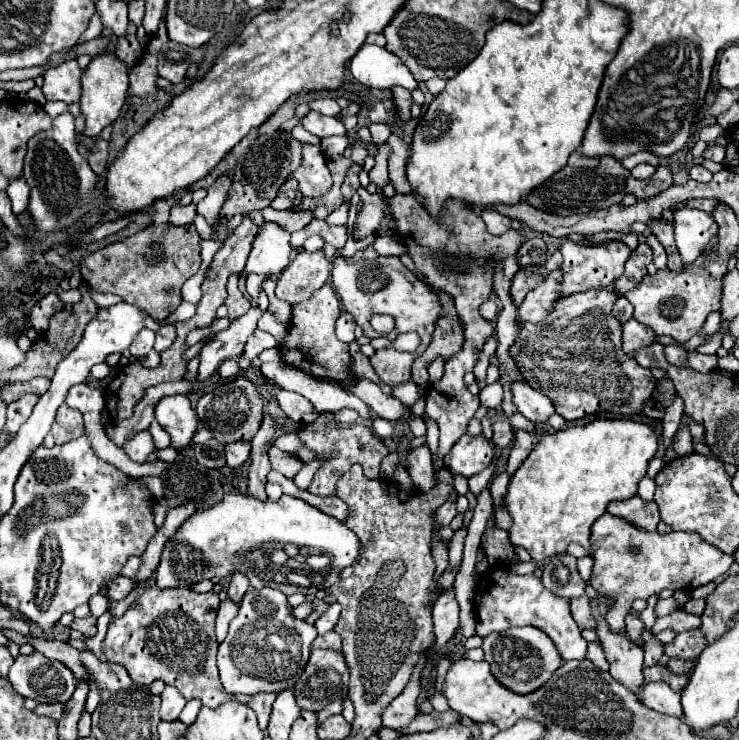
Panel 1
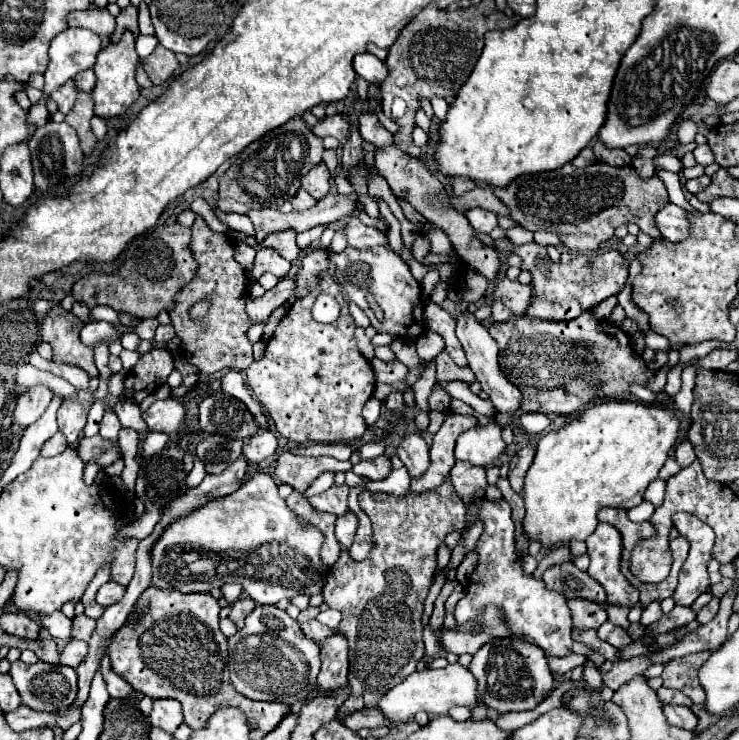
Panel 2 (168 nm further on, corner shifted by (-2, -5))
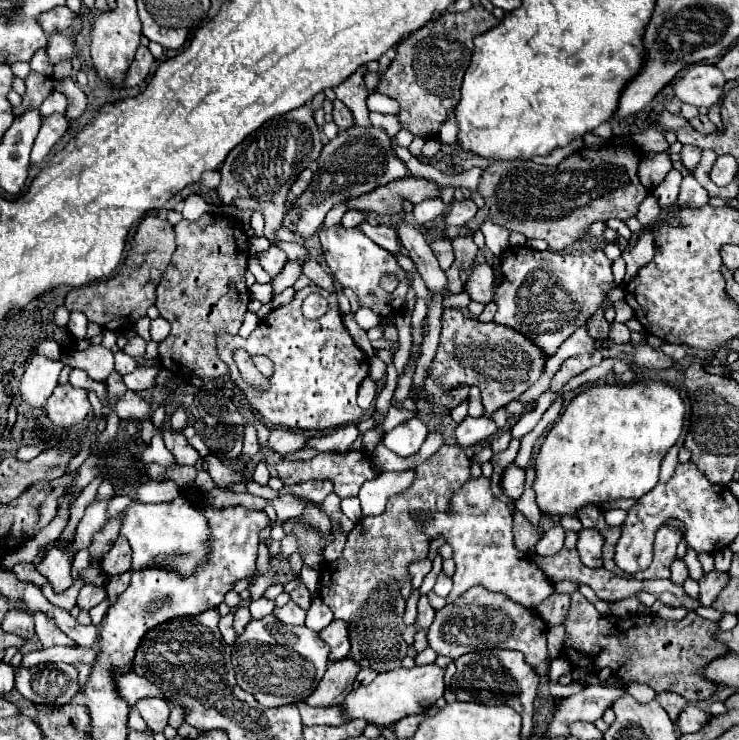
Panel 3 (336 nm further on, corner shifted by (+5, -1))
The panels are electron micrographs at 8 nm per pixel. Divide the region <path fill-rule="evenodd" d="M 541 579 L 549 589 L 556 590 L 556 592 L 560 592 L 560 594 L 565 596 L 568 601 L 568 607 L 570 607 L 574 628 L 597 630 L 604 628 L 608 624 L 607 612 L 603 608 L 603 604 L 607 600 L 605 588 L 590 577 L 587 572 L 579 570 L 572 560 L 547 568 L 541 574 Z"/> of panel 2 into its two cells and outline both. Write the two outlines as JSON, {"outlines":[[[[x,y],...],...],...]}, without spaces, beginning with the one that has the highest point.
{"outlines":[[[[572,560],[547,568],[541,579],[549,589],[560,592],[566,599],[593,600],[600,605],[606,603],[605,588],[587,572],[579,570]]],[[[567,599],[572,615],[573,627],[582,629],[601,629],[608,624],[607,612],[603,605],[587,599]]]]}

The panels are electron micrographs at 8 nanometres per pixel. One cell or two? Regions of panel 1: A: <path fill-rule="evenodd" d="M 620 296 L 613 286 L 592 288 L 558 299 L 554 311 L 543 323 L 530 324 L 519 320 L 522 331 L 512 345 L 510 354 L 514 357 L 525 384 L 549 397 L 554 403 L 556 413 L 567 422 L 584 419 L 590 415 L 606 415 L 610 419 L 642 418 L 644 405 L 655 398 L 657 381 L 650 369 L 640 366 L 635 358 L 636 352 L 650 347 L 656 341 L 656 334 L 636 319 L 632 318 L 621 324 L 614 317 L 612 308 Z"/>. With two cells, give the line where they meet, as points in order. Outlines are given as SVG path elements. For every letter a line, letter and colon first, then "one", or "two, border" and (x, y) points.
A: two, border (622, 324), (622, 349), (630, 359), (634, 360)

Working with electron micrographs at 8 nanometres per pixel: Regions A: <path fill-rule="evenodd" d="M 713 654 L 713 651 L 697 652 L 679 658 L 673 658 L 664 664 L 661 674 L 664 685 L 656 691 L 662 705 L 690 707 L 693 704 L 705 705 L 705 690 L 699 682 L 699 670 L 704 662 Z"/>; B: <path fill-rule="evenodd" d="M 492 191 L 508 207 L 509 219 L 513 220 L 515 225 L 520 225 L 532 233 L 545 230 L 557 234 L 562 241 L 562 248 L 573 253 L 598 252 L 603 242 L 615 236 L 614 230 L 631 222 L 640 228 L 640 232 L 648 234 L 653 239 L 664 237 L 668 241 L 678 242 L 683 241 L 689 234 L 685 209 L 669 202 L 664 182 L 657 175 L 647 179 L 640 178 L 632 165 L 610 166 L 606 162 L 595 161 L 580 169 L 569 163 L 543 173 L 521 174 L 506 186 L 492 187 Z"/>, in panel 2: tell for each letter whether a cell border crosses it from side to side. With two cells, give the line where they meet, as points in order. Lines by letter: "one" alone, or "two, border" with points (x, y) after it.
A: two, border (662, 685), (679, 689), (693, 702)
B: two, border (669, 202), (654, 215), (655, 227), (661, 236)

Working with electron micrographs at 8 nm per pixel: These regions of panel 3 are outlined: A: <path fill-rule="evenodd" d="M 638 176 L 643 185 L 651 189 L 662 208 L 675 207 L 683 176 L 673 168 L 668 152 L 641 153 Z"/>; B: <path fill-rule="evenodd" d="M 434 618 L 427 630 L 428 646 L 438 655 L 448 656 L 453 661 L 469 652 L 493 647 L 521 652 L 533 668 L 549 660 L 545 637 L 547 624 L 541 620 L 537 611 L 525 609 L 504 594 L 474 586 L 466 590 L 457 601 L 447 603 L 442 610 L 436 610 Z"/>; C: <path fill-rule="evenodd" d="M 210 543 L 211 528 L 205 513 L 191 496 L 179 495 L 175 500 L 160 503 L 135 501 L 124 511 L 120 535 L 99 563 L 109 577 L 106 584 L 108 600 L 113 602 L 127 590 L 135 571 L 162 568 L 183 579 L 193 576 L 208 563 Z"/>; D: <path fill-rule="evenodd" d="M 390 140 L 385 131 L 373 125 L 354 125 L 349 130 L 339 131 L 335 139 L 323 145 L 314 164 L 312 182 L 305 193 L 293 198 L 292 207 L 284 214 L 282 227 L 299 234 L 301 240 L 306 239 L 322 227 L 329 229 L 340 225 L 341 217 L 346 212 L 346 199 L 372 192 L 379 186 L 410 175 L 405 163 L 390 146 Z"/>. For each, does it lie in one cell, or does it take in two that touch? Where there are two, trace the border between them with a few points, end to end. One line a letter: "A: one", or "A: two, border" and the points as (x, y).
A: two, border (673, 168), (662, 180), (651, 190)
B: one
C: two, border (119, 535), (128, 542), (131, 548), (131, 560), (124, 572), (117, 576), (109, 577)
D: two, border (343, 203), (337, 203), (324, 216), (322, 226)

